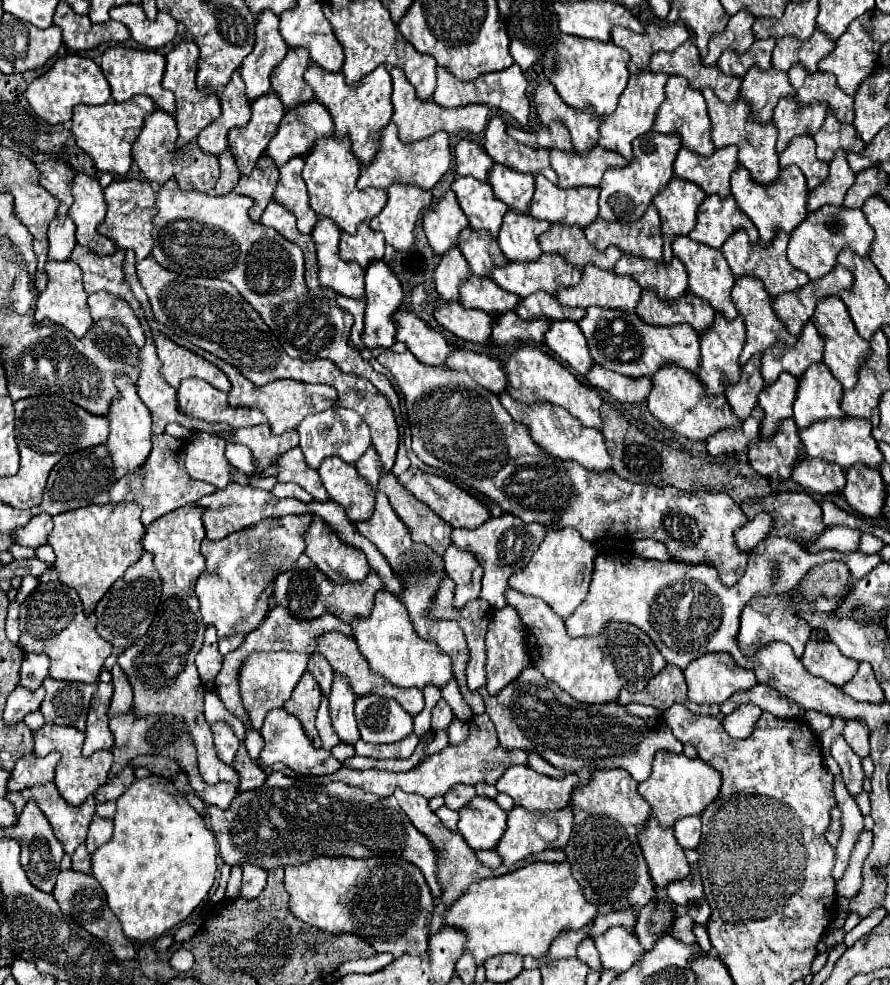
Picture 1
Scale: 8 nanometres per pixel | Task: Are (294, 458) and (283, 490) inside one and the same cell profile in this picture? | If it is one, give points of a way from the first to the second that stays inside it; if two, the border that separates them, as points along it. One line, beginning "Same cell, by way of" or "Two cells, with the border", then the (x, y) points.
Two cells, with the border (278, 483), (296, 483), (298, 484), (298, 486), (304, 488), (306, 492), (309, 492), (313, 496), (313, 499)

